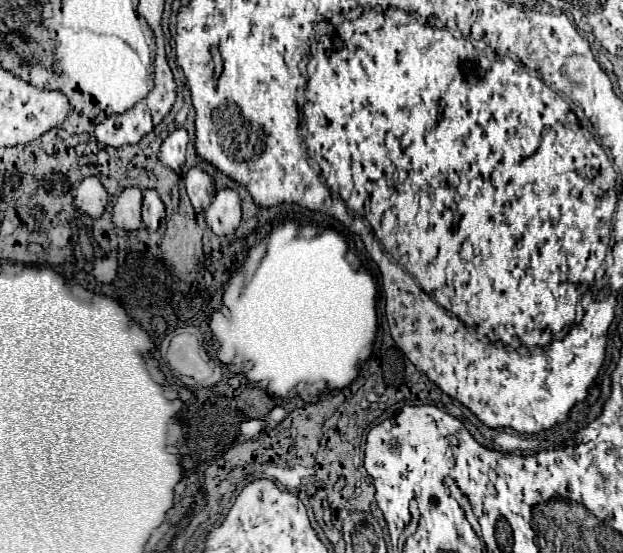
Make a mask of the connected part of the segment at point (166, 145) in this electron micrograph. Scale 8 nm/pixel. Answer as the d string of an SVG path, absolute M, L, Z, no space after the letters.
M179 128L179 130L171 132L171 134L161 142L161 148L159 148L159 152L157 152L159 160L161 160L167 168L179 172L179 170L183 168L183 164L185 164L185 146L187 146L187 142L189 142L189 136L187 136L187 130L185 130L185 128Z

